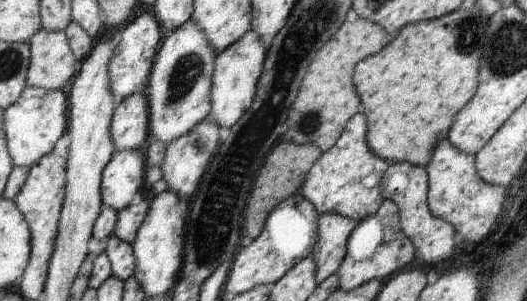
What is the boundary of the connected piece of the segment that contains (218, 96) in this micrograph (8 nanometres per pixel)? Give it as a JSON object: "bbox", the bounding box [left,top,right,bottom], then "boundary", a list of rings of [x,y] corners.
{"bbox":[210,30,269,129],"boundary":[[[250,30],[242,39],[217,55],[211,91],[213,110],[210,118],[221,129],[234,127],[249,112],[255,102],[256,92],[260,89],[259,79],[263,75],[268,52],[269,48],[259,33]]]}

